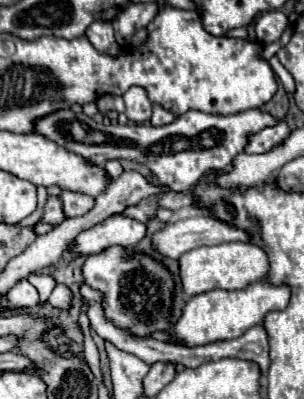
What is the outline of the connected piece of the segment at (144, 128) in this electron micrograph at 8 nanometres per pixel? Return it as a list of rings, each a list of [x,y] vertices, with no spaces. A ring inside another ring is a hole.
[[[70,108],[56,110],[48,116],[42,116],[34,122],[34,132],[42,134],[44,138],[56,142],[58,146],[94,162],[94,164],[104,164],[108,160],[132,160],[146,164],[158,178],[160,182],[172,190],[172,192],[186,192],[204,172],[208,170],[224,170],[244,148],[248,146],[248,138],[264,128],[276,126],[280,120],[274,118],[268,112],[262,110],[244,110],[238,114],[206,114],[200,110],[188,110],[186,114],[178,116],[172,124],[166,126],[152,126],[152,124],[116,124],[116,126],[104,126],[94,122],[92,118],[84,114],[76,114]],[[78,120],[86,134],[88,140],[74,140],[70,134],[70,122]],[[170,140],[182,142],[182,144],[170,144]]]

